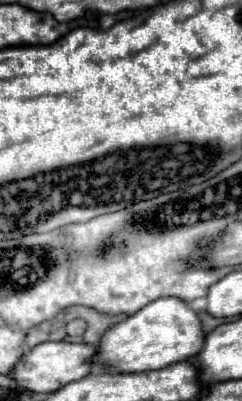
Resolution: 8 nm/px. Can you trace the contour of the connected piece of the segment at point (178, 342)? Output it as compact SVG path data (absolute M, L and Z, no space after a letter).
M156 299L102 333L92 355L92 365L104 371L116 369L120 373L144 373L190 359L200 351L202 341L204 331L196 311L180 299Z

